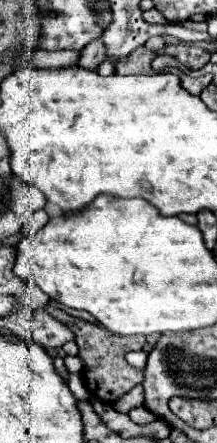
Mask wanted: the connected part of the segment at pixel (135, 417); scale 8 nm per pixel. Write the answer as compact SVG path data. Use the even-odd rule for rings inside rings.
M144 406L130 410L130 414L128 414L128 416L132 418L132 422L134 422L134 424L140 424L140 426L150 424L150 422L154 422L154 420L156 420L156 416L154 416L154 414L150 414Z

